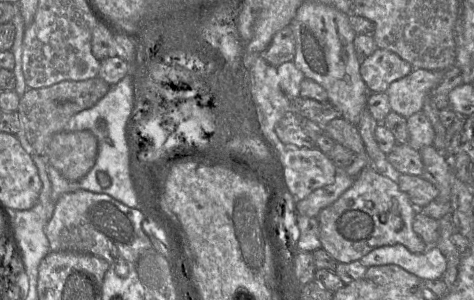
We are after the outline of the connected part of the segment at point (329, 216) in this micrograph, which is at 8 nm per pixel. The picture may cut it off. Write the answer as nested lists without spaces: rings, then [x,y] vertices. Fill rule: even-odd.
[[[368,165],[361,170],[353,185],[334,203],[322,209],[317,216],[321,248],[337,263],[342,264],[359,261],[376,248],[395,244],[406,247],[413,254],[422,254],[428,246],[412,228],[414,217],[418,211],[408,195],[400,190],[393,176],[379,174]]]

